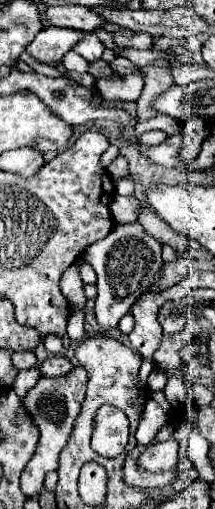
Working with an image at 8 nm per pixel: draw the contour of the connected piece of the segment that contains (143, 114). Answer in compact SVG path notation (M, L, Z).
M147 65L147 67L139 69L139 73L143 75L143 91L141 91L139 99L135 101L135 105L137 105L135 113L137 113L137 121L147 121L147 119L161 115L159 111L153 109L153 103L161 93L169 91L175 85L175 81L173 81L171 69L167 69L167 67Z

